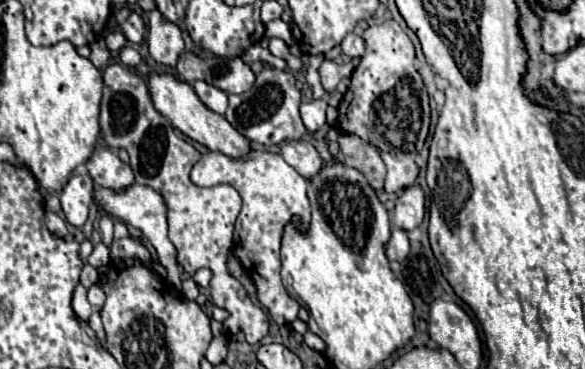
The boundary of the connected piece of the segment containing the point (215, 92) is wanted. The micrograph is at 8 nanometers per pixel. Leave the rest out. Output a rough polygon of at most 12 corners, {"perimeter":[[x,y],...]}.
{"perimeter":[[194,83],[200,101],[218,115],[228,109],[228,97],[214,85]]}

